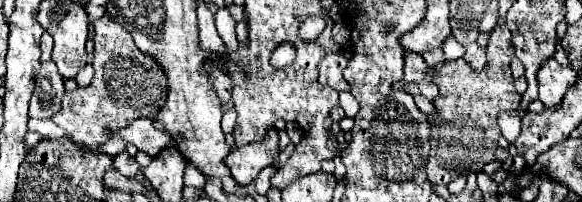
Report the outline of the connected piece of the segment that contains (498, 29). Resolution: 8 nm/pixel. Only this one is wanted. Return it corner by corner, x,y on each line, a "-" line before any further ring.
497,24
489,34
486,49
487,66
481,72
475,72
464,61
447,60
437,66
439,78
439,96
433,100
437,114
431,118
431,154
427,164
427,178
431,184
449,184
459,174
479,172
491,160
495,160
495,148
499,140
497,114
501,110
515,110
519,106
519,94
511,78
509,62
515,56
509,42
511,34
505,24

